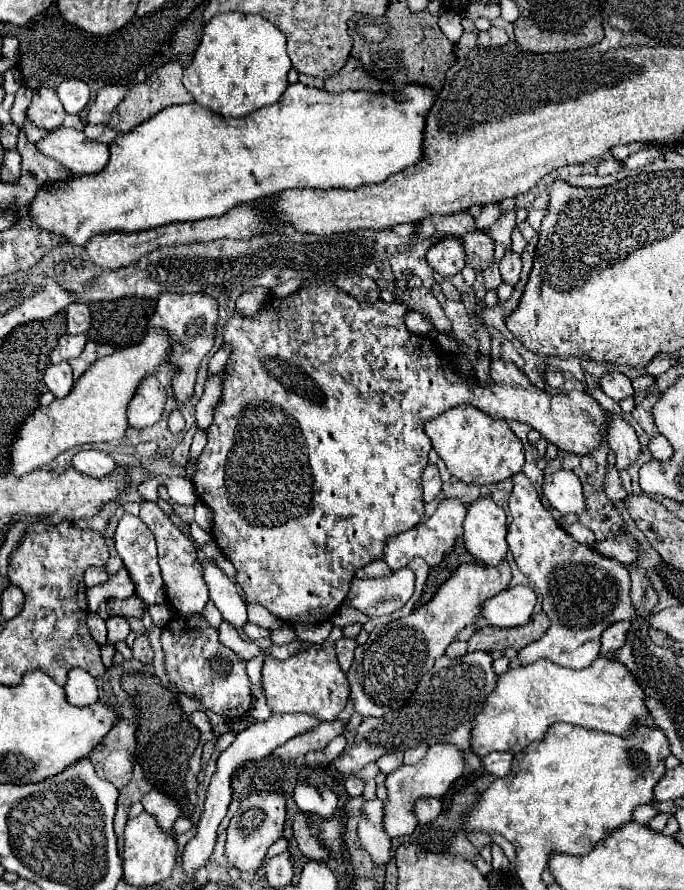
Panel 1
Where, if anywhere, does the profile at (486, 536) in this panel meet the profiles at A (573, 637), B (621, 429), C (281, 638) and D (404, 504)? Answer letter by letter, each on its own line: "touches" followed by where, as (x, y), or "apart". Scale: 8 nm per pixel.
A: touches (505, 538)
B: apart
C: apart
D: apart

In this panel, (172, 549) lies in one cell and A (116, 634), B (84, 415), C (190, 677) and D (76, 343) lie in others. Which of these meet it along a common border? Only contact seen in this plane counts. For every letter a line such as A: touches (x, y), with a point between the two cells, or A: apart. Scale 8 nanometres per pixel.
A: apart
B: apart
C: touches (189, 615)
D: apart

